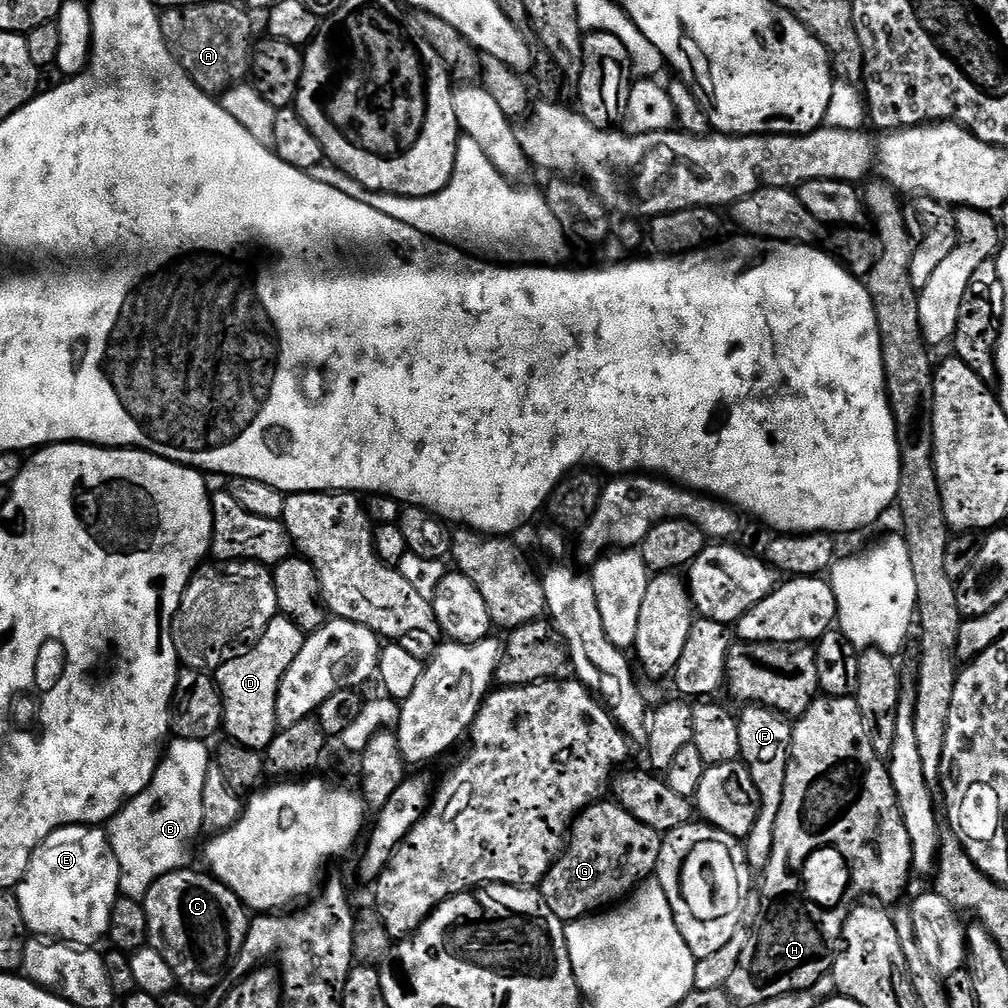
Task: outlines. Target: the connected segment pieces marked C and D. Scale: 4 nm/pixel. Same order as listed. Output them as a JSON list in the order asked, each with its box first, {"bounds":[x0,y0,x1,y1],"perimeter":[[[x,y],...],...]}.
[{"bounds":[142,870,250,994],"perimeter":[[[204,870],[192,871],[171,872],[158,878],[142,903],[148,923],[148,944],[166,958],[181,989],[201,994],[218,987],[224,975],[233,971],[246,942],[250,912],[215,876]]]},{"bounds":[214,614,305,750],"perimeter":[[[278,614],[270,626],[266,626],[260,640],[215,669],[214,675],[224,702],[223,731],[226,736],[228,732],[229,741],[257,750],[266,750],[270,742],[274,742],[280,728],[278,694],[282,678],[286,678],[286,670],[290,670],[290,662],[298,658],[305,635],[294,621]]]}]

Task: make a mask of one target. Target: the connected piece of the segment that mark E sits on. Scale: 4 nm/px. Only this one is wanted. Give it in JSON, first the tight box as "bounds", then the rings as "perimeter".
{"bounds":[14,824,122,946],"perimeter":[[[71,824],[54,830],[34,850],[26,874],[16,885],[14,895],[18,906],[22,906],[22,918],[29,933],[77,946],[99,945],[99,940],[108,936],[112,911],[122,895],[118,858],[110,846],[107,831],[103,827],[86,824]]]}

